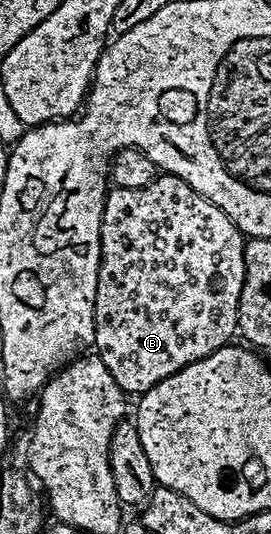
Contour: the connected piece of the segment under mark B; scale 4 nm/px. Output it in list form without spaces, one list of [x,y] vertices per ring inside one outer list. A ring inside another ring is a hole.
[[[162,173],[151,184],[138,190],[110,189],[105,195],[103,220],[101,221],[101,263],[95,279],[93,295],[93,342],[98,346],[99,357],[107,364],[107,372],[115,376],[115,384],[129,396],[140,396],[150,390],[159,380],[179,372],[187,364],[215,352],[230,341],[232,334],[238,333],[237,309],[239,296],[245,279],[245,244],[237,225],[229,219],[214,202],[207,201],[202,194],[195,192],[182,178]]]

